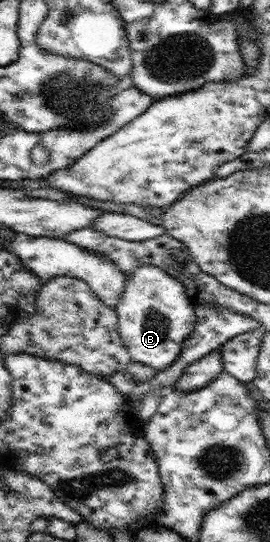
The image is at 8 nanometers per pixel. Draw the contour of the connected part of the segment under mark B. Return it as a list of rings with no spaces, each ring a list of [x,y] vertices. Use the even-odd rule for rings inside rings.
[[[136,267],[133,273],[126,276],[126,288],[115,309],[119,317],[119,336],[123,338],[130,361],[144,363],[160,372],[179,359],[183,344],[190,338],[196,325],[194,309],[182,281],[161,267]]]

